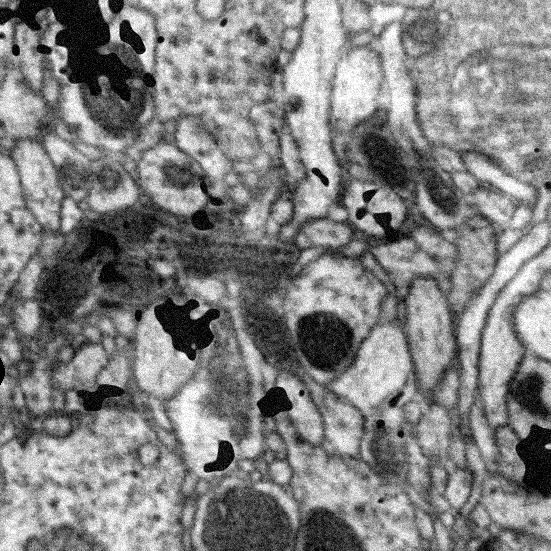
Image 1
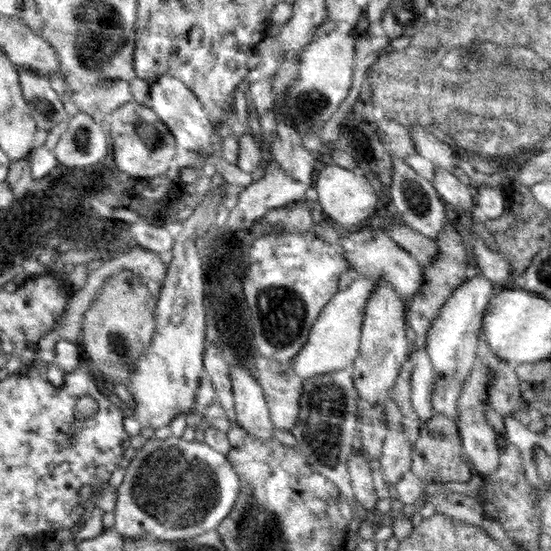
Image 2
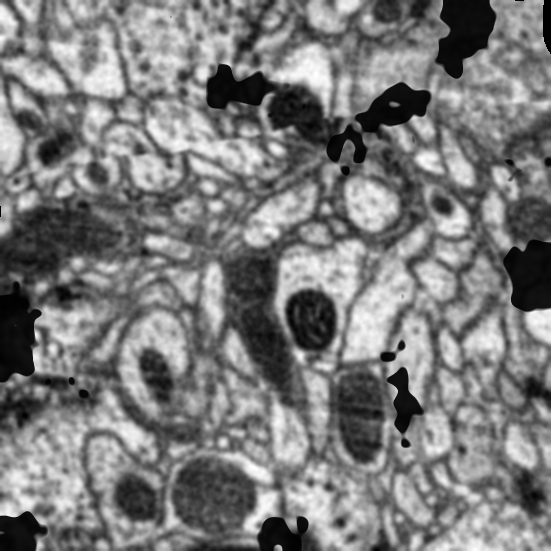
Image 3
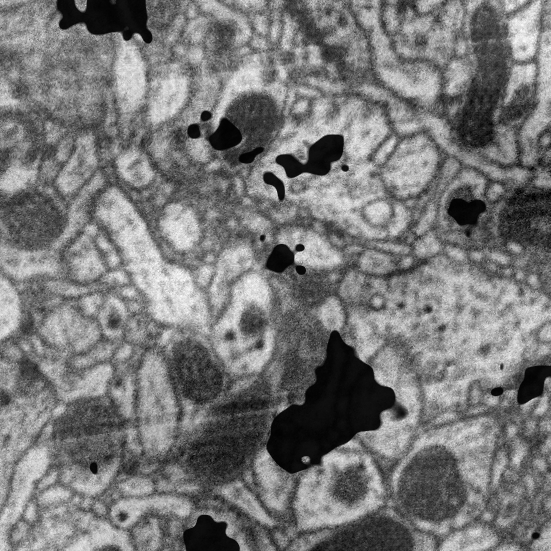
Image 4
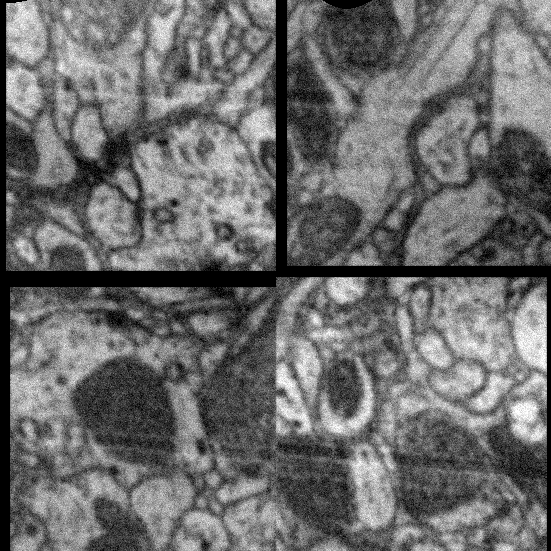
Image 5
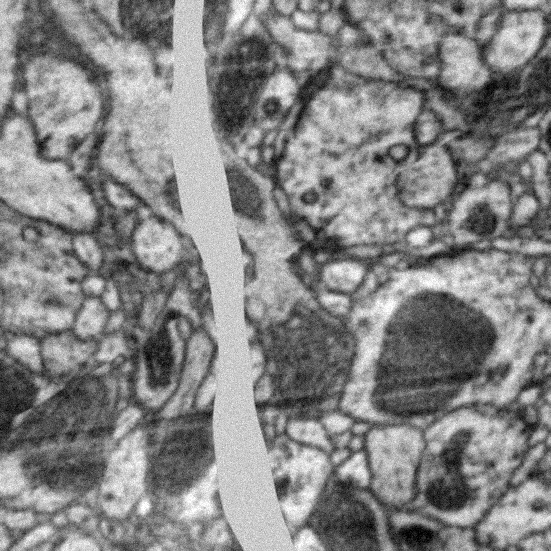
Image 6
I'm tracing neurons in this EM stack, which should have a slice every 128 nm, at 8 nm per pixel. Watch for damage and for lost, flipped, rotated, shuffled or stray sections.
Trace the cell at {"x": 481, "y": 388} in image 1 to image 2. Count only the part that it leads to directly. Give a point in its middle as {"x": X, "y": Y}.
{"x": 452, "y": 342}

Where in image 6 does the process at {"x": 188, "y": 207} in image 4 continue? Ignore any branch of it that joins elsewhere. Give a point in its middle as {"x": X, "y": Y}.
{"x": 156, "y": 247}

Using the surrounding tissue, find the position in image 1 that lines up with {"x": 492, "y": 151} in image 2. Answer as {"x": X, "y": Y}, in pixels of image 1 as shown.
{"x": 520, "y": 153}

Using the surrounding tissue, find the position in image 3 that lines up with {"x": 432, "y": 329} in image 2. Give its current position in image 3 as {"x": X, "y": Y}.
{"x": 461, "y": 324}

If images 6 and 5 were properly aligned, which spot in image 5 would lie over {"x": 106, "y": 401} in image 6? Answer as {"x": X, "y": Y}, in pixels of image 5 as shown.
{"x": 400, "y": 429}

